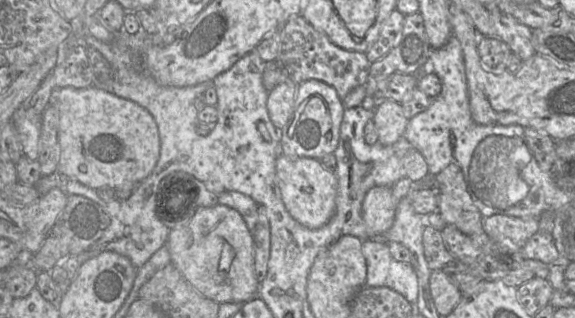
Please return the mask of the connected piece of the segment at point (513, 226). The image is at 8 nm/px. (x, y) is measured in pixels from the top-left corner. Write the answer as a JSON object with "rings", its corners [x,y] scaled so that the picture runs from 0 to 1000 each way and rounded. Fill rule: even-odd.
{"rings":[[[856,676],[840,686],[840,720],[852,752],[908,783],[917,755],[936,730],[937,695],[934,682]]]}

